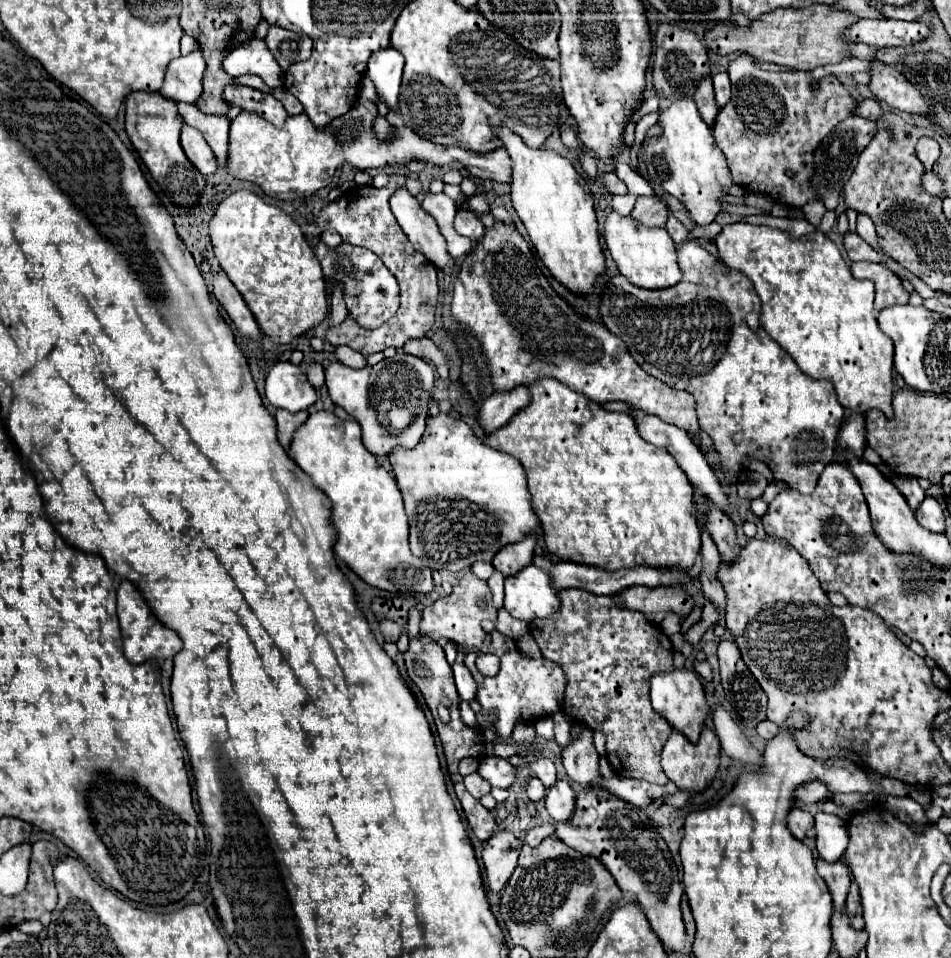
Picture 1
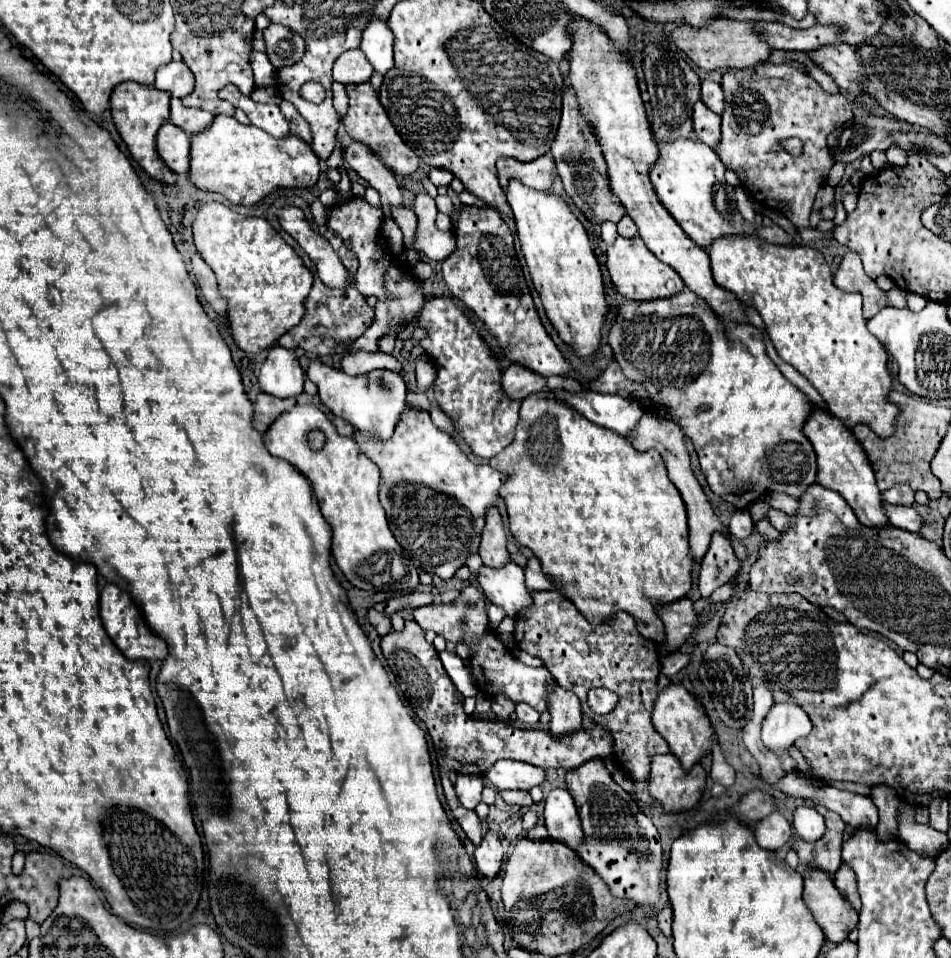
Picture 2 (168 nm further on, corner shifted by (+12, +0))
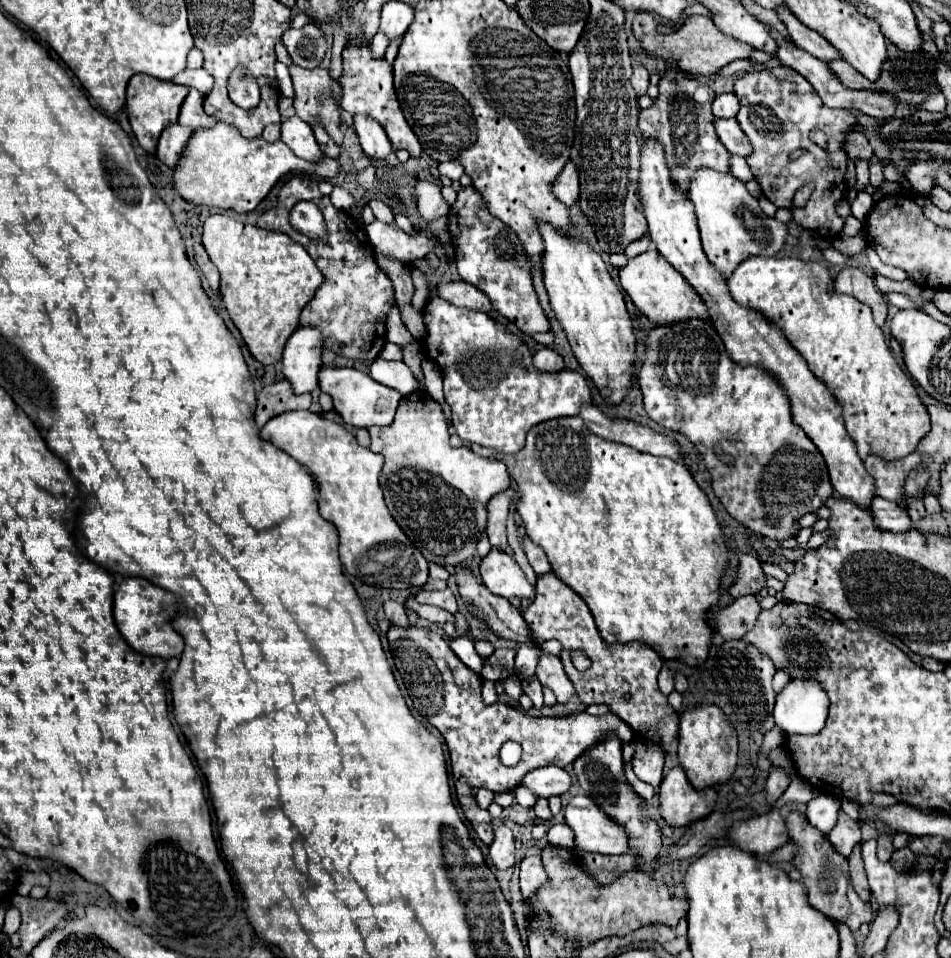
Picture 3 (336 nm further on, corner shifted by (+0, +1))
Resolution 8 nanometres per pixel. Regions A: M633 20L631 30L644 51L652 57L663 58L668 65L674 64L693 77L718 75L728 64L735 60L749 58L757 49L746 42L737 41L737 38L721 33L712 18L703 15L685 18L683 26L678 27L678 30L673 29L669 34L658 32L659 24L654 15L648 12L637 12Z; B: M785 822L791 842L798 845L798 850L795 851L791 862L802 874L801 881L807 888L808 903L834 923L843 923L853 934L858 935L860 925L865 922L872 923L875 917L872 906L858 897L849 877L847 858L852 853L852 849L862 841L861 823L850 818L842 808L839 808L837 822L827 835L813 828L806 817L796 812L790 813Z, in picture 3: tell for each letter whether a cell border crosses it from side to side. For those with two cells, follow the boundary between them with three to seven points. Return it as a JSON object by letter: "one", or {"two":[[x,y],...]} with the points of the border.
{"A":"one","B":{"two":[[826,835],[826,840],[846,859]]}}

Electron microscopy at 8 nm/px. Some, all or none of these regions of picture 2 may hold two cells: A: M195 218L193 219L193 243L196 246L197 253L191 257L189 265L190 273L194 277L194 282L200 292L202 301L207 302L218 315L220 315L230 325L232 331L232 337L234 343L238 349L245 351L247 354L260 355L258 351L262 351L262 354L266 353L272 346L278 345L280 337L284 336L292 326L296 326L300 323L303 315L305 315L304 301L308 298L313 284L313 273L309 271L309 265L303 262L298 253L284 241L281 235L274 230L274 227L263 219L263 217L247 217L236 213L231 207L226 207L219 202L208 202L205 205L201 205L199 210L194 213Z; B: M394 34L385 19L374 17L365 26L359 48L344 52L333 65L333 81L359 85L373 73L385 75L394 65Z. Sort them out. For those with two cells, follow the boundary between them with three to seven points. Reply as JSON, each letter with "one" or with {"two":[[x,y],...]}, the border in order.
{"A":{"two":[[197,251],[214,273],[219,294],[226,301],[225,319]]},"B":{"two":[[359,48],[367,60],[375,72]]}}

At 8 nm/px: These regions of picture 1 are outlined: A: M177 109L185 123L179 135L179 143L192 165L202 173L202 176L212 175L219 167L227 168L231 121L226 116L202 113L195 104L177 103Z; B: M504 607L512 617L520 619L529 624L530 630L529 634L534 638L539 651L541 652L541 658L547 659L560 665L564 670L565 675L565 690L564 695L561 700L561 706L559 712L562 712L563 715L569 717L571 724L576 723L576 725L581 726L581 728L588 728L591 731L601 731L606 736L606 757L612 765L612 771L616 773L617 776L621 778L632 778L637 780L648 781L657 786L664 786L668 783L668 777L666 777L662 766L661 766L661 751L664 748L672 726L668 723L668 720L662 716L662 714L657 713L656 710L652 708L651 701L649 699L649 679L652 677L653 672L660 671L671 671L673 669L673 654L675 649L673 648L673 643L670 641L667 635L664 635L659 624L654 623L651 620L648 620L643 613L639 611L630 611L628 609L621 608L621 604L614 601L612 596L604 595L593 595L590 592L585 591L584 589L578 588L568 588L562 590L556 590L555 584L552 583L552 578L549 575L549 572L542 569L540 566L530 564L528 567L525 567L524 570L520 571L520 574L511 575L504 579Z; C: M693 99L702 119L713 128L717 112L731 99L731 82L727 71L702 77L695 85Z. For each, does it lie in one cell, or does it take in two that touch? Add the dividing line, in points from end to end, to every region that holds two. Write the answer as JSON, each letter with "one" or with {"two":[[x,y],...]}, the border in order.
{"A":{"two":[[185,124],[193,126],[200,133],[211,149],[219,166]]},"B":{"two":[[559,590],[560,603],[557,609],[545,617],[536,617],[529,624]]},"C":{"two":[[712,75],[713,95],[715,102],[720,107]]}}

